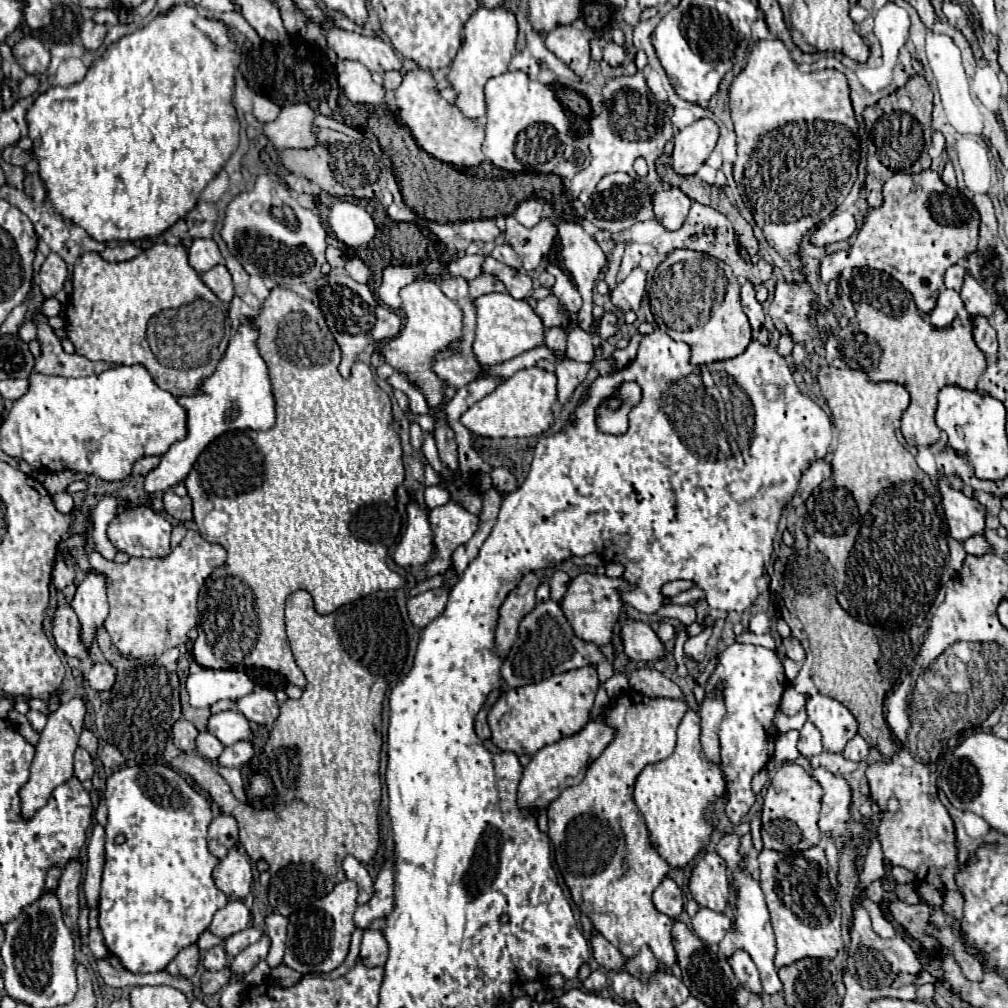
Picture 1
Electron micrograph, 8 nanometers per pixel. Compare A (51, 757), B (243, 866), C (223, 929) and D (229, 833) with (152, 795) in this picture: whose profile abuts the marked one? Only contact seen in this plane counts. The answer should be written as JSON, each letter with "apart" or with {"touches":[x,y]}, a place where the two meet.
{"A":"apart","B":{"touches":[214,881]},"C":{"touches":[215,911]},"D":{"touches":[207,841]}}

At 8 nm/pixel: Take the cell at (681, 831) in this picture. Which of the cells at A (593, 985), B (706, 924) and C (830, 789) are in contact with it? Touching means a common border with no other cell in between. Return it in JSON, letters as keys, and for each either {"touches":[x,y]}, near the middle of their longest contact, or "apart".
{"A":"apart","B":"apart","C":"apart"}

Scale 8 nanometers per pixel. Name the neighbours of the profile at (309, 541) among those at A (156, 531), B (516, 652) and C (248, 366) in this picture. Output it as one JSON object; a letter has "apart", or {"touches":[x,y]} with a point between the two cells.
{"A":"apart","B":"apart","C":{"touches":[272,395]}}

